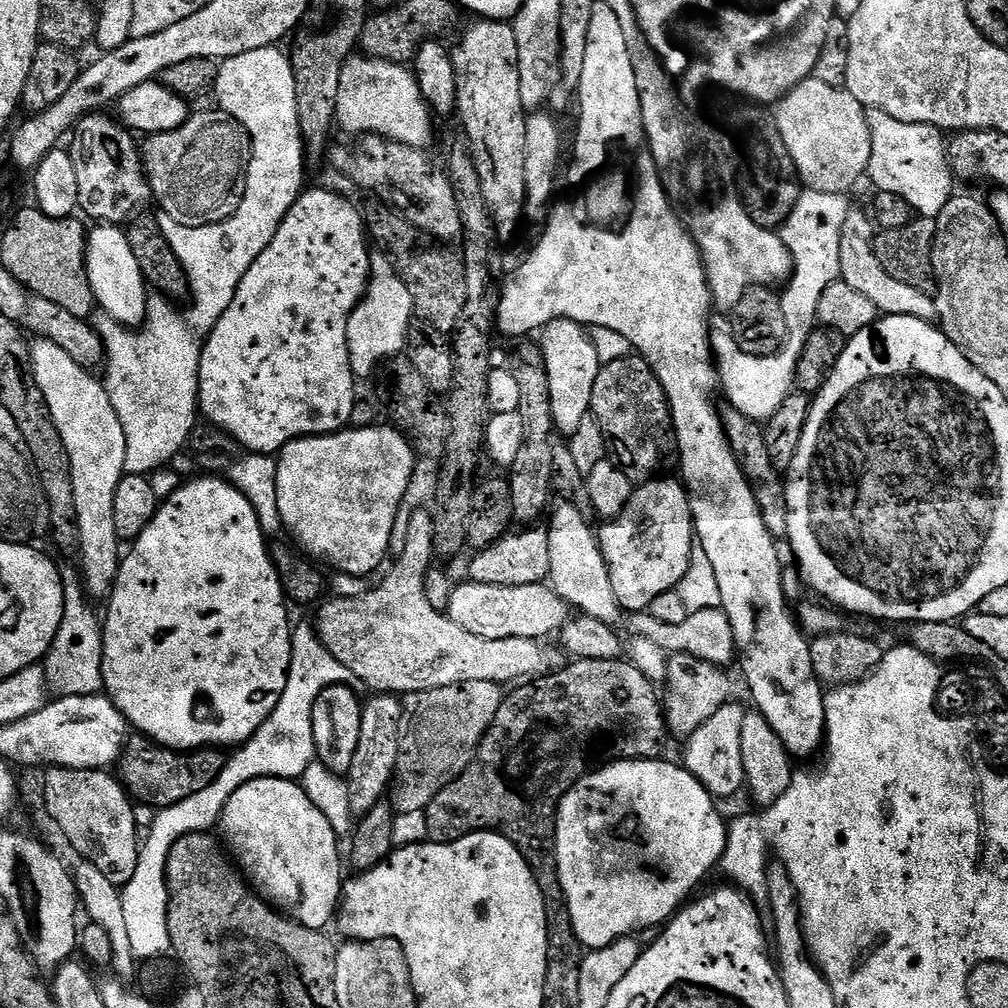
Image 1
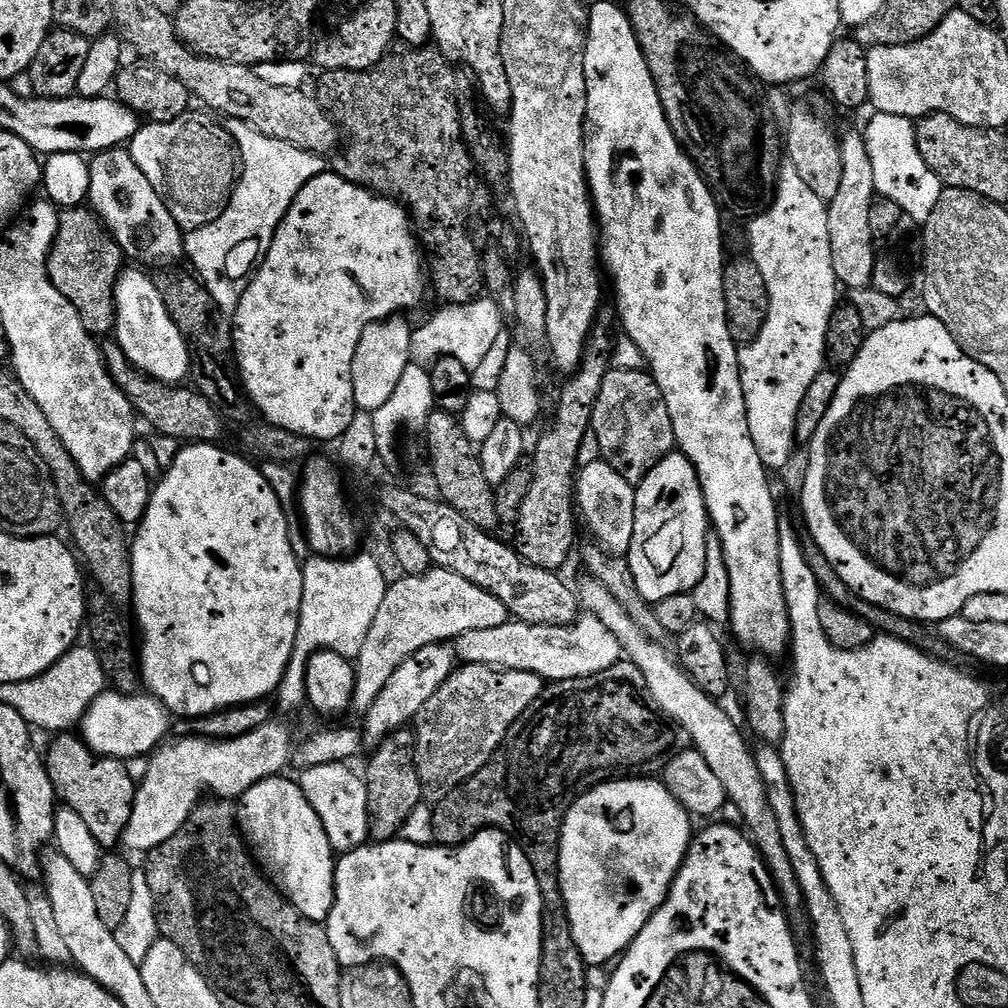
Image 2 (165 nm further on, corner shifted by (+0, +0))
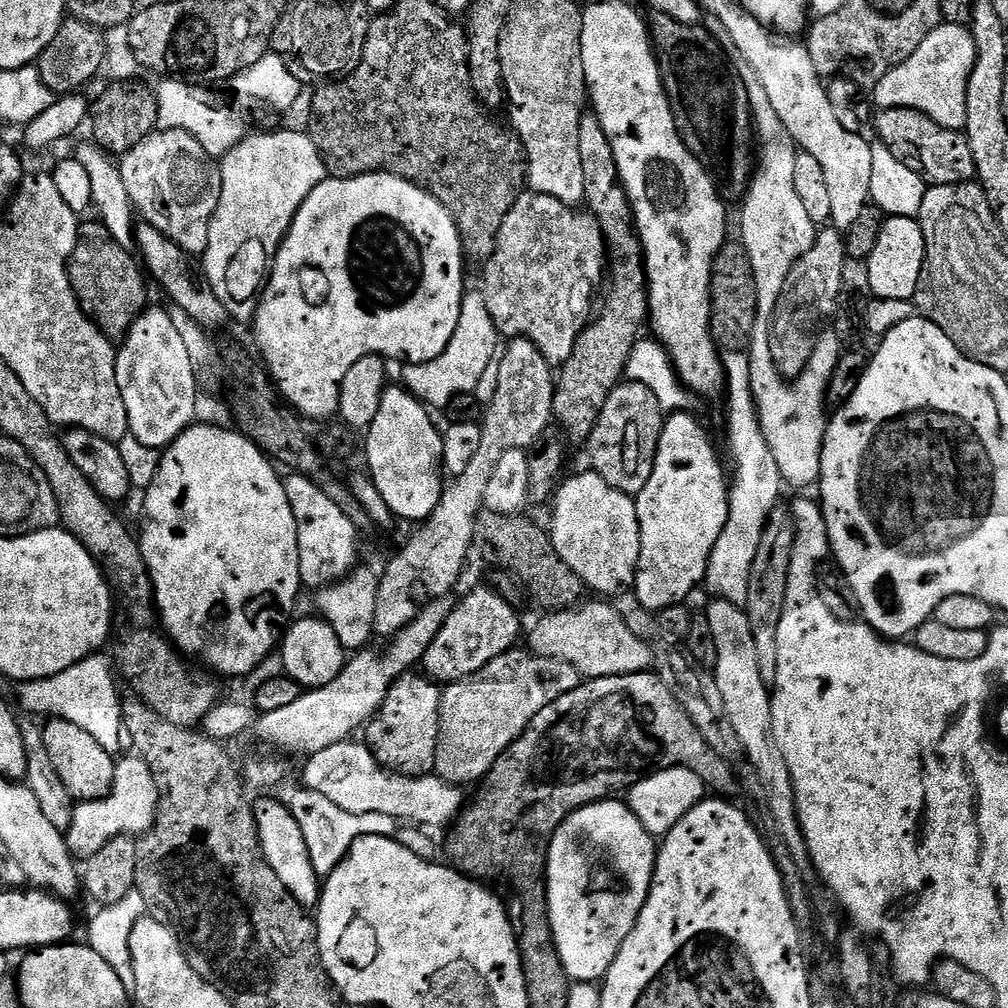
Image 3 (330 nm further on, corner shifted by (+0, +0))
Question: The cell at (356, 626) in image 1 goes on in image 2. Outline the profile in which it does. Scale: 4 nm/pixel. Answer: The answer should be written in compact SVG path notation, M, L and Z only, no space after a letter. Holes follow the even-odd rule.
M584 614L570 625L532 625L509 622L490 630L474 630L454 641L454 652L464 664L485 664L491 668L522 670L538 674L546 682L586 678L620 663L618 638L602 626L598 617Z

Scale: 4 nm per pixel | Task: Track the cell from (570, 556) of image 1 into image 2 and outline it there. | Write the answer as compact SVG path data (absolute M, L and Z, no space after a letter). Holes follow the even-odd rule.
M584 578L580 588L578 586L578 597L583 611L598 617L602 626L606 626L606 630L610 630L610 634L618 638L623 655L631 660L634 666L638 666L651 703L681 733L684 731L692 739L691 747L699 752L702 758L706 758L706 766L710 766L710 770L714 770L714 778L722 782L725 797L740 811L745 824L743 827L755 844L760 859L767 866L768 873L772 875L772 881L776 883L776 890L780 893L785 909L799 909L804 899L800 893L798 878L794 878L794 866L790 866L790 856L786 854L786 846L782 846L782 834L778 834L778 818L774 818L774 810L770 810L770 802L766 798L766 786L760 777L753 749L751 747L748 749L748 744L744 741L745 733L742 728L740 733L739 726L716 705L719 703L684 675L683 668L670 656L668 658L667 654L656 645L657 641L646 635L633 622L630 614L626 614L626 610L618 606L614 594L610 594L610 590L602 586L602 582Z

